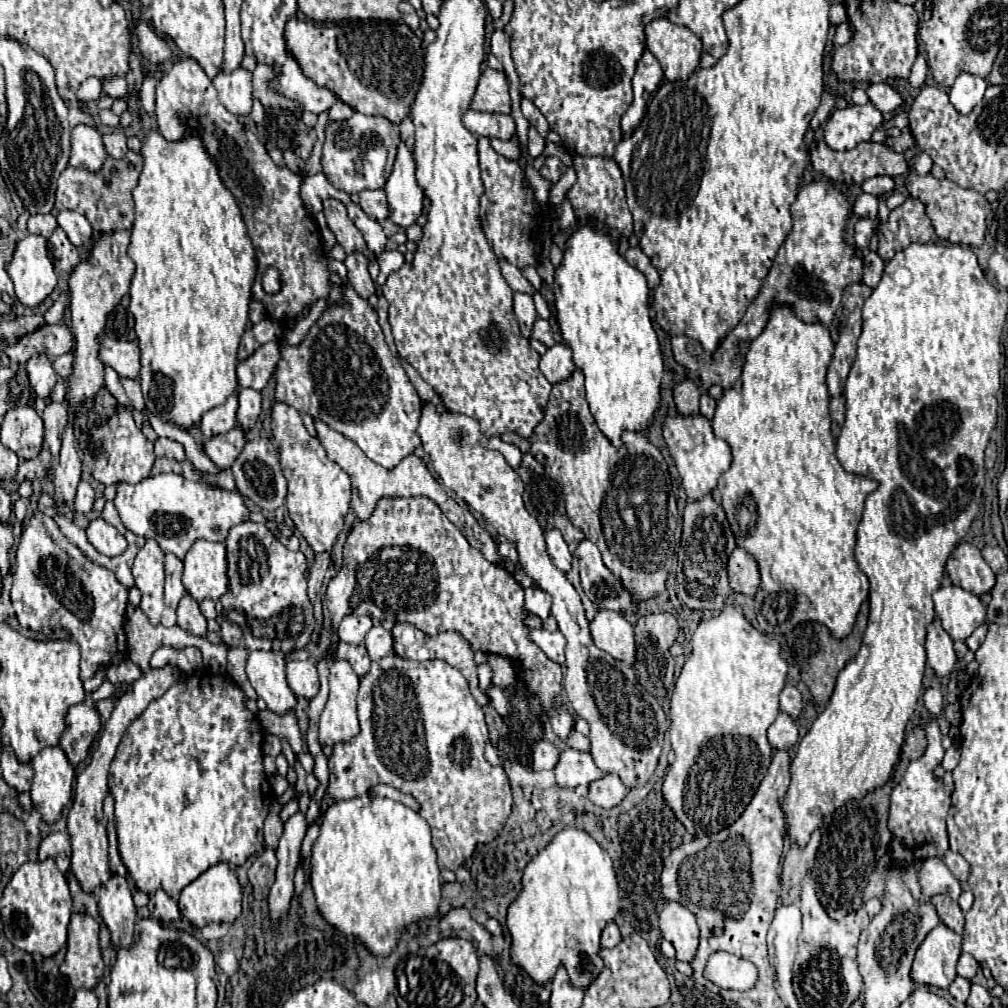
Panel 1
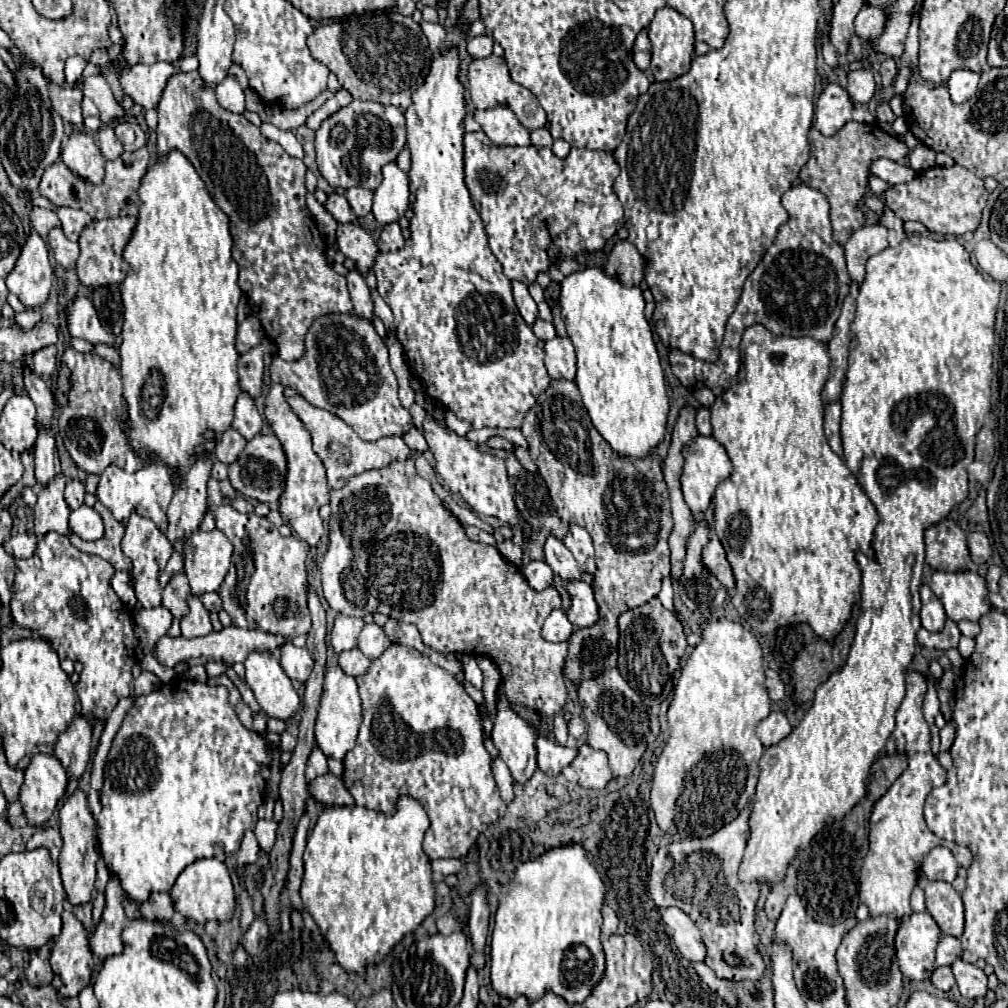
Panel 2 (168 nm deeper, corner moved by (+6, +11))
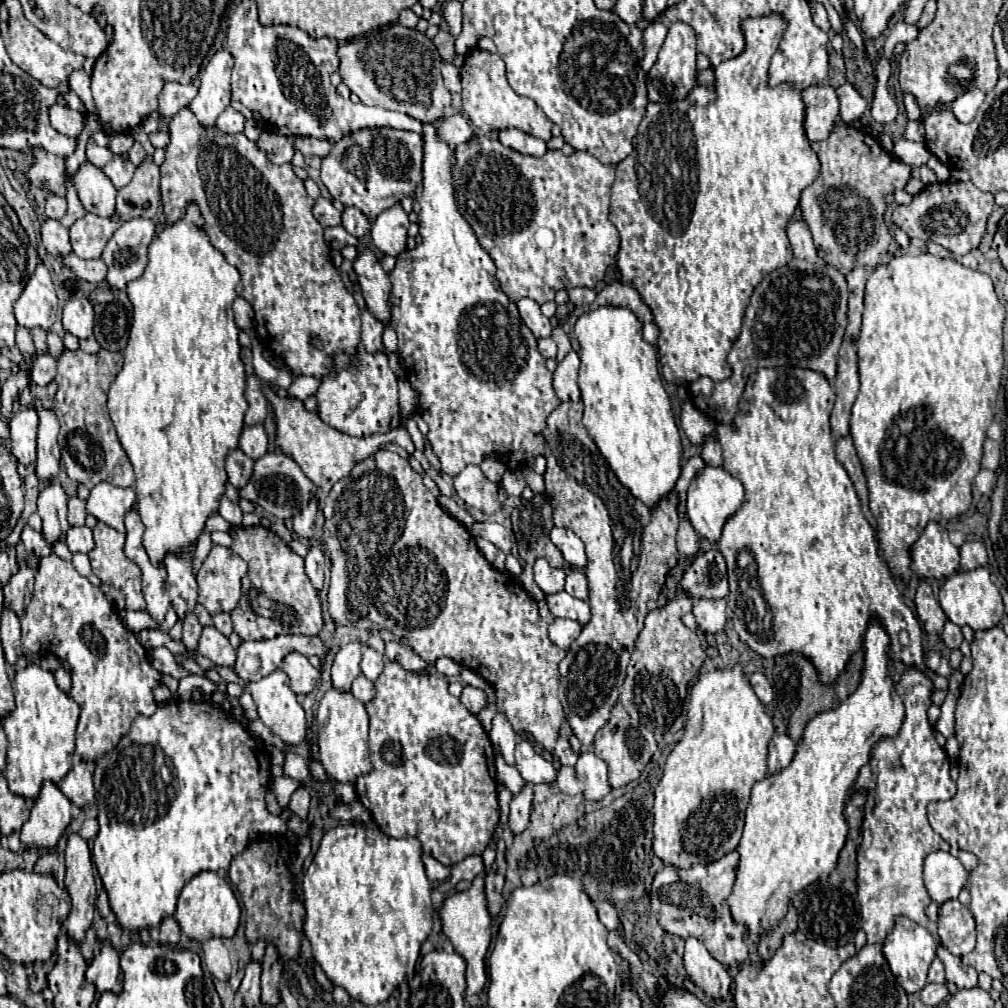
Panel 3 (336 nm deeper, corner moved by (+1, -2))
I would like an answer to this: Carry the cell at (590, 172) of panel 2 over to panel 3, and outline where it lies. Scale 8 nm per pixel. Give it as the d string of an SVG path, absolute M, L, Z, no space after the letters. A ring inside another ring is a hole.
M478 135L456 147L456 201L462 203L462 215L472 225L480 245L496 263L500 287L512 301L530 297L542 305L546 301L554 301L558 289L592 289L598 281L604 279L604 273L616 261L620 247L618 229L610 223L608 217L610 189L614 179L612 165L602 165L596 157L584 151L574 151L570 157L562 155L562 151L548 151L544 157L528 157L486 135Z

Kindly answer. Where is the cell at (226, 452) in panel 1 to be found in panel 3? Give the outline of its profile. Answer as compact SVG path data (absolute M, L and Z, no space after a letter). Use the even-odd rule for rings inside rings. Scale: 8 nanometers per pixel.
M232 449L226 457L226 473L228 473L228 481L240 489L248 483L250 475L252 475L252 465L254 461L240 449Z

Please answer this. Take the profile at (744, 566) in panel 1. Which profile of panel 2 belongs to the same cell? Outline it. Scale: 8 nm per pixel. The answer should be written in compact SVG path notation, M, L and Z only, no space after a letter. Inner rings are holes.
M711 536L711 540L705 544L703 552L701 552L701 564L729 590L733 590L735 582L733 582L733 572L731 572L731 566L725 558L725 550L721 546L721 542Z

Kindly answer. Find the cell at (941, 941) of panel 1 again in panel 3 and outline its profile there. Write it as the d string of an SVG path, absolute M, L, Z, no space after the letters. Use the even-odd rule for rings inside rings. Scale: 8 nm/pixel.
M898 917L896 925L892 929L892 933L886 937L884 941L884 957L892 969L892 973L896 975L898 983L908 991L908 993L918 993L922 991L922 987L926 985L926 971L930 969L930 963L934 961L934 947L938 947L936 937L922 925L906 919L906 917Z

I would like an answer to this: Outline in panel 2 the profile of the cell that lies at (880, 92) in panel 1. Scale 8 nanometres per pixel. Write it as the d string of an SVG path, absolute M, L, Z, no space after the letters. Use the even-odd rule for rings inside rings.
M861 68L861 70L851 70L847 74L847 86L845 86L851 102L855 104L867 104L871 96L875 94L875 80L871 70Z

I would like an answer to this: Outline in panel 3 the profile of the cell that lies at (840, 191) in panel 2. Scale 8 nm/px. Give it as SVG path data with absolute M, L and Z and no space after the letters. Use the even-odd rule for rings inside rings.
M840 125L826 141L810 143L822 169L818 179L800 195L802 219L810 225L820 257L848 273L856 265L876 267L890 245L890 231L884 225L886 197L894 189L904 189L910 179L910 165L886 151L872 135Z

